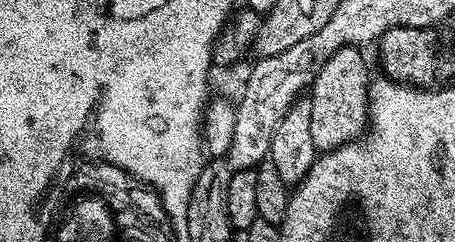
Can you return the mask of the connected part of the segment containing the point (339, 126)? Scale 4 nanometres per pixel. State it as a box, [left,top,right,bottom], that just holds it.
[309,47,371,152]

